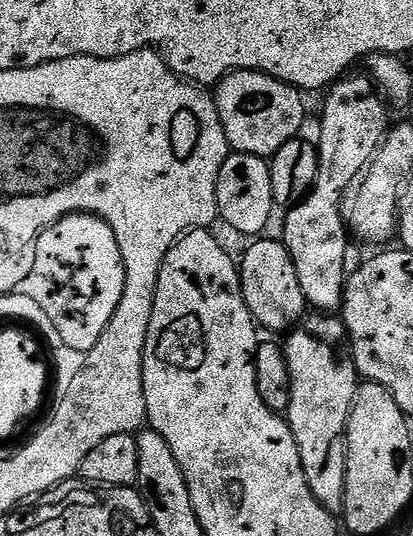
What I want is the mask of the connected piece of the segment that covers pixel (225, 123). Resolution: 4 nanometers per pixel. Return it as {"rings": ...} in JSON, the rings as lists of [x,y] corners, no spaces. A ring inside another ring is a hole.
{"rings":[[[232,71],[214,87],[214,98],[229,148],[242,155],[271,157],[304,127],[304,99],[297,88],[260,71]]]}

